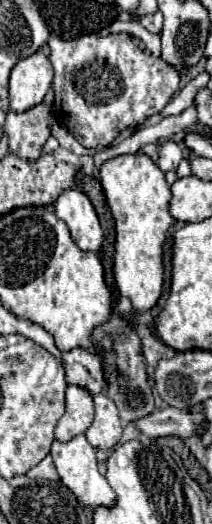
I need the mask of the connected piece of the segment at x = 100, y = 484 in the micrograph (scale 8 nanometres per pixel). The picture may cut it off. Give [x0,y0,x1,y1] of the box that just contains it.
[50,435,116,507]

